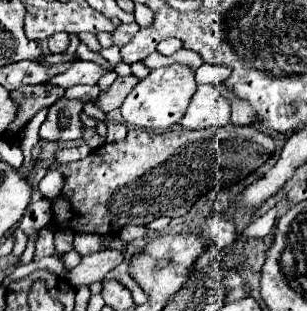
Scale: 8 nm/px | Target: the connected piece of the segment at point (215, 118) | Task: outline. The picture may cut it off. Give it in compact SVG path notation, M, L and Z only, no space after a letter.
M199 85L191 105L181 119L185 129L205 129L205 127L225 127L231 117L229 101L217 91L215 85Z

